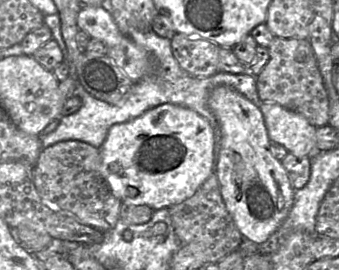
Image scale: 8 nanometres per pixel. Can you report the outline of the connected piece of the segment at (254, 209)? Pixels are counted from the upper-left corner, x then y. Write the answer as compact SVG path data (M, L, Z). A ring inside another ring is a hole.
M229 86L214 88L208 102L222 137L215 173L223 201L243 238L261 244L288 217L295 189L281 160L272 153L271 140L259 106Z

